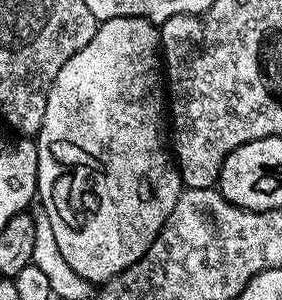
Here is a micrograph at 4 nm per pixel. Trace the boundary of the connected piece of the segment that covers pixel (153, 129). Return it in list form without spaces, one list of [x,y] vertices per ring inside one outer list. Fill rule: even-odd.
[[[144,17],[100,22],[91,43],[63,63],[47,95],[47,111],[43,111],[43,123],[35,138],[37,197],[51,221],[60,254],[85,281],[104,283],[132,267],[161,234],[167,215],[171,215],[183,191],[181,174],[167,152],[166,142],[161,142],[161,120],[166,120],[166,109],[159,29]]]

